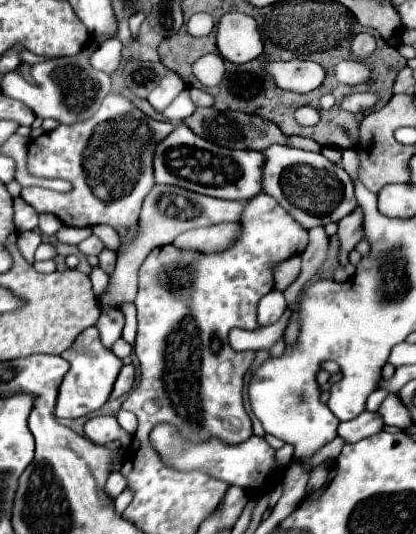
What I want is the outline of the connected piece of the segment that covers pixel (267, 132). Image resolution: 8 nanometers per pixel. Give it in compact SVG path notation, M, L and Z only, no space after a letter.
M197 108L189 118L183 120L197 136L223 146L223 148L237 148L237 150L265 150L271 144L287 144L293 148L301 150L311 150L311 152L321 152L321 146L315 144L311 138L301 138L301 136L285 136L273 122L263 120L253 114L245 112L219 112L215 108Z

